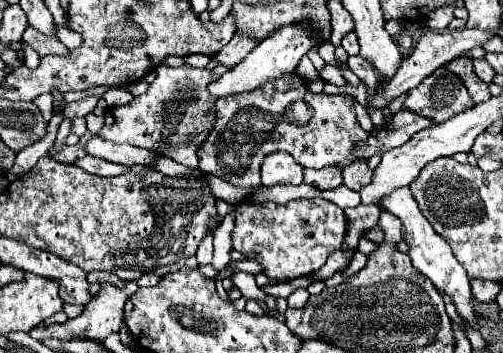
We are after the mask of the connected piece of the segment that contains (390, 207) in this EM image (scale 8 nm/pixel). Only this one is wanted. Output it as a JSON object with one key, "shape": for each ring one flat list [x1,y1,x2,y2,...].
{"shape":[[404,186,404,188,400,188,400,190,394,190,392,194,388,194,388,196,382,198,380,206,402,220,402,224,404,224,404,238,406,238,404,242,410,246,408,256,412,258,414,268,416,268,420,274,424,274,426,278,430,278,436,288,442,288,446,294,450,294,450,296,454,298,454,304,456,304,456,308,458,308,460,318,466,320,466,322,470,322,472,328,478,328,478,318,476,318,474,306,472,306,472,302,470,302,472,290,470,290,470,282,468,282,466,270,464,270,464,268,458,264,458,260,454,258,454,254,452,254,448,242,442,240,442,238,432,230,430,222,420,214,420,210,418,210,418,206,416,206,416,200,414,200,414,196,412,196,412,192,410,192,410,188]]}

